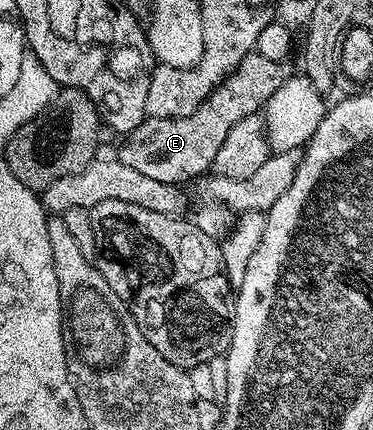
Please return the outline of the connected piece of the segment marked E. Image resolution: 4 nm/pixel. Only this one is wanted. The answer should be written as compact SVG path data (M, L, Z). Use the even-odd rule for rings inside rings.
M258 53L247 55L235 71L232 71L218 87L214 87L206 101L193 113L172 119L144 119L141 125L137 125L137 129L133 129L122 140L123 148L117 151L118 159L125 165L137 169L137 173L153 177L153 181L176 185L182 185L186 179L195 179L206 171L210 172L215 166L215 158L221 150L221 144L224 143L225 137L229 137L229 129L233 129L233 125L237 125L237 121L242 121L244 117L260 114L266 108L269 97L273 97L273 93L277 93L277 89L281 89L283 82L289 78L287 66L286 62L269 61L269 57Z

